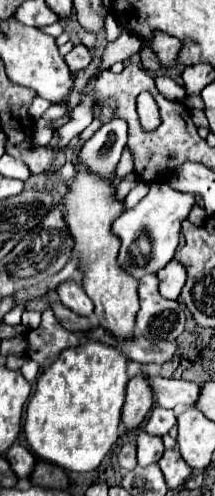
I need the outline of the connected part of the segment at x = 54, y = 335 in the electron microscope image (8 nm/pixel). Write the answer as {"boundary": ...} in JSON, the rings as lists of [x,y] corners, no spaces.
{"boundary":[[[50,308],[42,312],[40,326],[34,330],[28,330],[24,336],[28,340],[26,356],[38,362],[42,368],[48,368],[62,350],[74,348],[78,344],[76,334],[62,328]]]}

